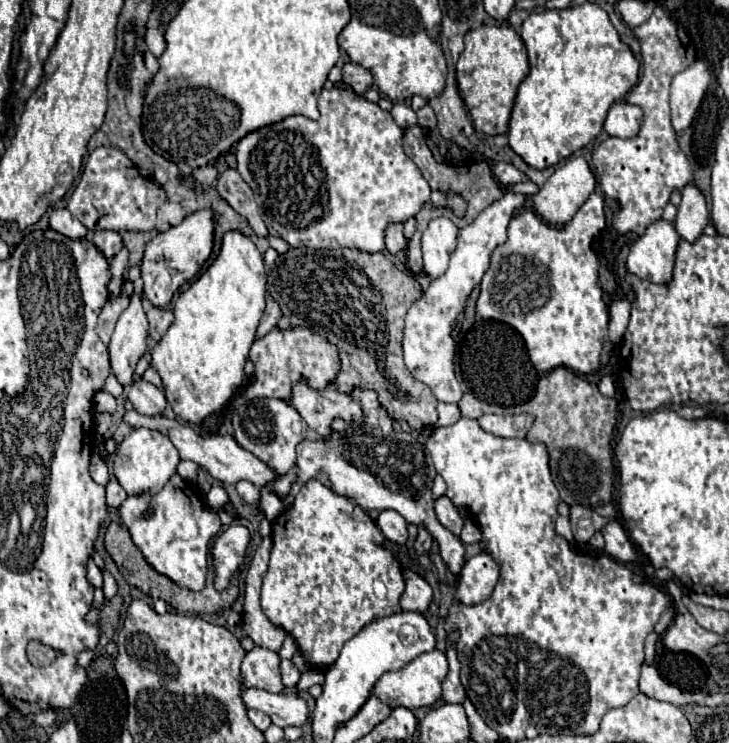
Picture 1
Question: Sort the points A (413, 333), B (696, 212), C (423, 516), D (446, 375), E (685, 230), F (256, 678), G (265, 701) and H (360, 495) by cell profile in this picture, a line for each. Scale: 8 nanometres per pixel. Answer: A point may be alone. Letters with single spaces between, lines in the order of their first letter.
A D
B E
C H
F
G

